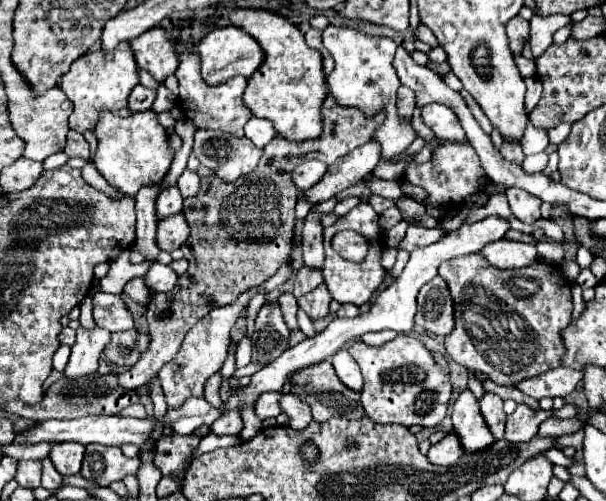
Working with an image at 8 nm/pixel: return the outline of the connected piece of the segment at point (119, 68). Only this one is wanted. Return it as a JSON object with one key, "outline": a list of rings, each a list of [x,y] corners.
{"outline":[[[129,43],[119,45],[119,49],[115,49],[115,53],[93,51],[93,53],[79,57],[57,83],[75,105],[75,109],[69,117],[69,127],[79,133],[93,131],[95,121],[101,111],[111,111],[119,117],[131,115],[131,111],[127,109],[127,97],[129,97],[131,89],[135,85],[139,85],[137,69],[139,67],[135,63],[135,55],[131,53]]]}

